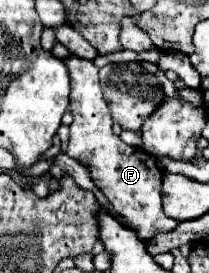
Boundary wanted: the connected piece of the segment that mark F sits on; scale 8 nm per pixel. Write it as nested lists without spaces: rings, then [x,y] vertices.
[[[71,57],[65,63],[71,75],[71,113],[73,113],[67,155],[77,159],[79,163],[93,167],[91,169],[93,183],[109,199],[117,215],[139,235],[139,239],[149,241],[155,235],[173,231],[177,227],[177,221],[167,217],[161,207],[163,171],[159,171],[157,159],[141,149],[123,143],[113,133],[111,113],[99,87],[97,77],[99,69],[95,67],[95,63],[81,57]]]

